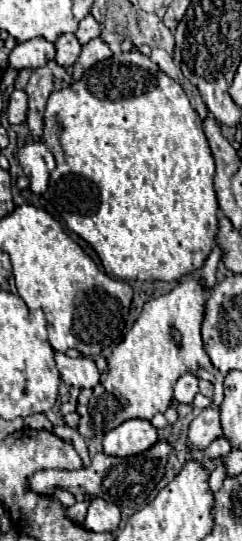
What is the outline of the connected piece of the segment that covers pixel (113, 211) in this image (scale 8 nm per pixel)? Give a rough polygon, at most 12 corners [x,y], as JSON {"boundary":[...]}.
{"boundary":[[138,50],[52,92],[48,200],[122,280],[208,258],[214,158]]}

